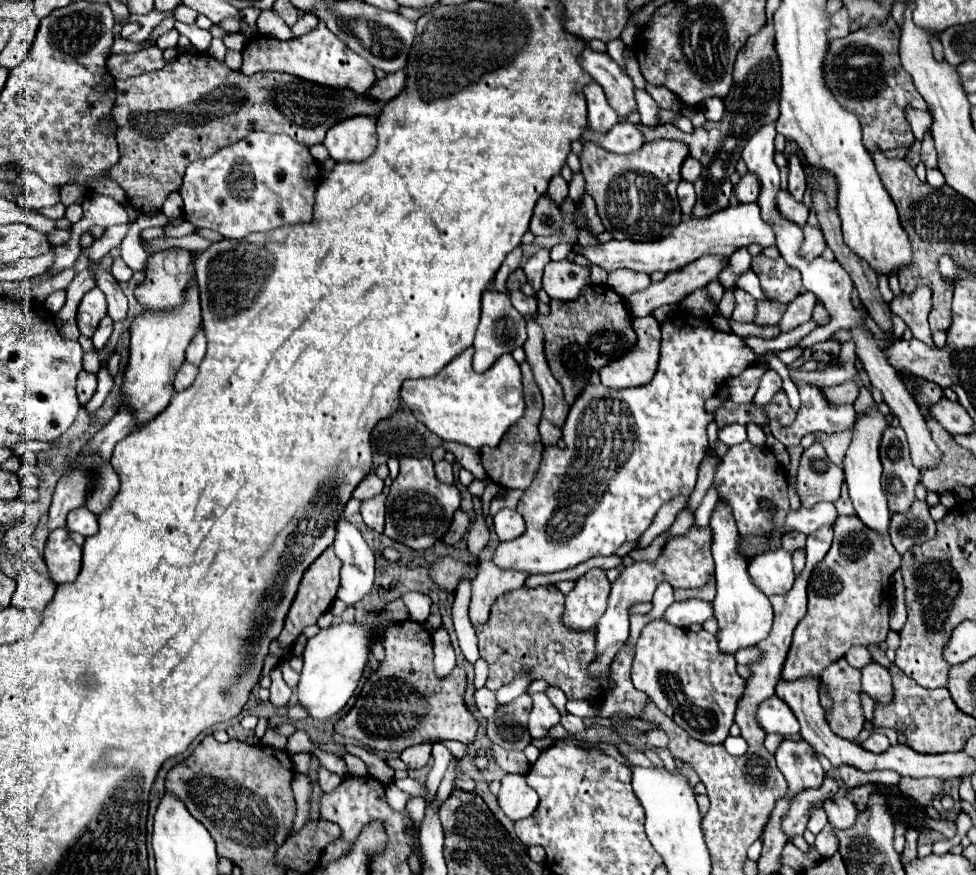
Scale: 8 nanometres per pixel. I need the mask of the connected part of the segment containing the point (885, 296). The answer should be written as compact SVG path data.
M877 273L877 280L878 289L882 299L889 304L894 298L894 295L889 287L888 276L884 275L883 273Z

